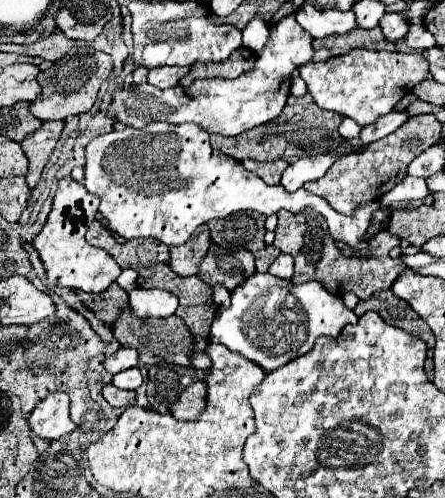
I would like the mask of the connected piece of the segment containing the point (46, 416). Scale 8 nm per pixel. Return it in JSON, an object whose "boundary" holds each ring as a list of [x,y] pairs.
{"boundary":[[[53,392],[49,394],[31,414],[29,428],[45,440],[57,440],[63,434],[75,430],[75,424],[69,418],[69,394]]]}

